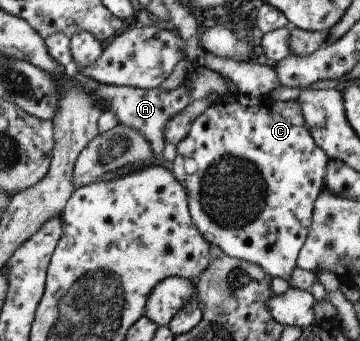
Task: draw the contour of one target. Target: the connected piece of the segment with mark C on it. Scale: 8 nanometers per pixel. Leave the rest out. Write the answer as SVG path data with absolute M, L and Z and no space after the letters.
M227 94L223 98L218 98L212 102L191 122L191 128L189 128L187 136L176 144L176 156L172 161L171 172L175 180L178 180L186 190L189 218L205 242L219 247L221 252L230 257L260 266L263 272L271 278L282 278L287 281L291 276L291 272L293 272L293 268L296 267L299 249L303 246L305 238L307 238L313 202L317 200L317 196L319 196L319 192L323 187L323 176L325 176L327 162L329 162L328 156L319 146L315 146L309 130L305 128L298 100L274 101L271 100L268 94L260 95L259 97Z

